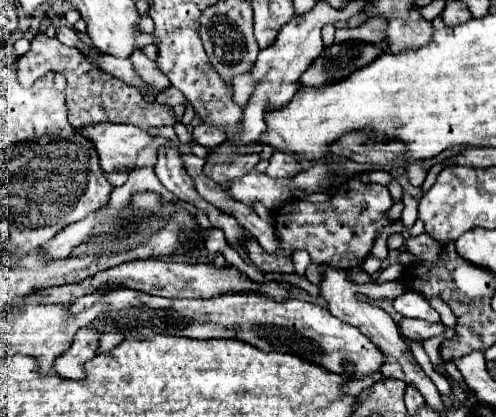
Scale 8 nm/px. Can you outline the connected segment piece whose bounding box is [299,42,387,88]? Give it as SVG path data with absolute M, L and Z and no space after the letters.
M341 42L333 46L325 46L323 52L311 62L309 70L303 72L299 78L301 88L323 88L335 82L345 80L351 72L371 64L387 52L383 42L369 44L369 42Z

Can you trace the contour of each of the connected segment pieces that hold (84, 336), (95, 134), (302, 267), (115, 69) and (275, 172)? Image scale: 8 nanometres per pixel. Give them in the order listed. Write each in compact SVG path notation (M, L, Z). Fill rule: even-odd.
M91 326L79 328L75 332L75 336L73 336L71 348L55 360L55 364L53 364L55 372L59 376L63 376L63 378L81 380L85 376L83 374L83 364L97 354L99 340L101 340L101 332L99 330L95 330Z
M93 124L79 130L95 140L105 172L131 172L139 152L153 142L153 136L131 124Z
M295 250L291 254L291 258L293 258L293 264L295 264L295 274L297 276L305 276L305 270L311 266L309 254L305 250Z
M105 54L103 62L97 64L103 72L109 72L111 76L117 76L121 78L123 82L131 82L135 86L143 86L145 82L139 80L139 76L135 76L135 70L131 68L131 62L129 60L119 60L119 58L113 58L109 54Z
M275 150L271 160L269 160L267 176L271 176L271 178L289 178L289 176L295 176L299 170L301 170L301 164L297 162L295 154Z

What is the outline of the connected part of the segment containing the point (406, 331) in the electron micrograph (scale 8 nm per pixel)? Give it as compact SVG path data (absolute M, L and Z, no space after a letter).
M403 318L399 322L399 330L403 336L407 336L409 340L415 340L415 342L423 342L423 340L429 340L433 336L441 336L445 332L445 324L439 322L439 324L431 324L431 322L423 322L423 320L409 320L409 318Z

